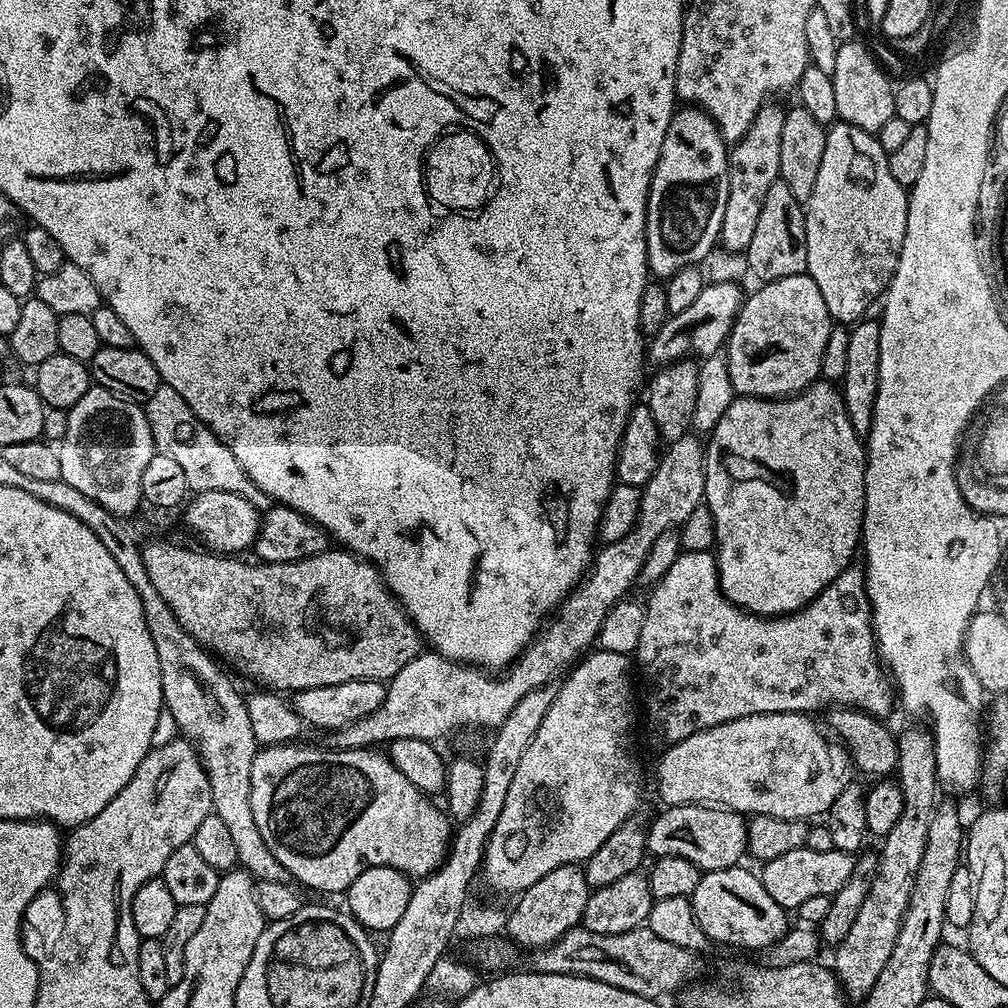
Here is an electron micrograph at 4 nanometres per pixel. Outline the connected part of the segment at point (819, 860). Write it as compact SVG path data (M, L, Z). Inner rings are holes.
M802 847L789 853L781 854L773 860L763 861L758 875L766 886L766 894L778 902L785 910L796 910L806 898L818 898L819 896L832 897L835 892L842 890L850 878L850 874L856 865L853 853L840 852L837 848L822 850L810 850Z

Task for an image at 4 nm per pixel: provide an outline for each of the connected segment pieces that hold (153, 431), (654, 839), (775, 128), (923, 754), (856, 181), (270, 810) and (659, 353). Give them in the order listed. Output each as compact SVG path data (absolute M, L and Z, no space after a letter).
M160 383L151 398L142 406L146 414L146 422L150 426L150 434L156 443L156 451L166 454L166 458L174 458L182 471L186 473L186 482L193 493L210 490L227 490L230 494L242 494L250 506L254 506L261 514L273 507L270 494L266 494L242 470L242 462L230 454L228 447L210 431L202 421L186 406L186 398L174 390L174 386Z
M673 804L663 809L656 817L651 818L647 825L647 851L653 857L673 856L686 858L700 868L701 873L734 868L741 863L748 852L748 823L741 813L732 811L731 808L714 804Z
M766 102L758 110L750 130L741 140L731 145L728 153L728 193L726 211L722 213L722 230L718 241L725 252L747 253L754 239L754 229L758 227L758 217L762 215L762 202L766 202L766 190L780 179L782 162L782 122L786 111L780 102Z
M908 728L899 733L894 776L902 790L902 818L898 818L894 830L882 838L881 844L884 845L878 848L876 873L870 882L866 902L862 902L862 910L858 910L854 926L850 926L850 934L846 934L846 938L842 938L842 942L834 948L836 979L840 981L845 997L853 1002L859 1002L870 994L874 982L878 982L878 974L882 974L882 966L886 966L886 958L890 958L890 950L894 950L894 942L910 902L910 890L922 862L922 850L926 850L928 823L938 807L936 744L925 729L923 732L920 728Z
M837 121L827 129L826 147L822 152L814 191L805 203L807 218L807 275L814 278L826 301L833 321L852 324L867 312L868 306L887 289L897 268L908 221L907 189L890 173L888 153L882 150L877 135L853 124Z
M274 744L264 746L259 749L254 758L254 770L250 770L250 806L254 810L254 822L258 822L258 834L262 834L262 842L270 846L274 858L290 870L293 881L305 884L308 888L313 888L316 892L340 892L347 893L348 887L368 868L374 866L390 866L394 870L404 872L409 878L423 878L435 872L441 864L444 863L444 857L448 855L448 846L450 843L450 828L448 832L449 817L446 815L443 807L435 808L431 804L429 797L425 793L418 791L394 766L394 762L388 756L387 751L371 748L346 748L343 750L331 750L332 752L323 752L320 748L294 748L298 746L289 746L285 744Z
M734 281L705 283L698 299L686 310L682 310L682 314L669 315L666 326L662 326L662 330L658 330L658 334L651 337L646 348L647 359L651 363L653 360L653 365L663 366L689 358L717 355L727 345L736 314L746 299L746 292L740 287Z

